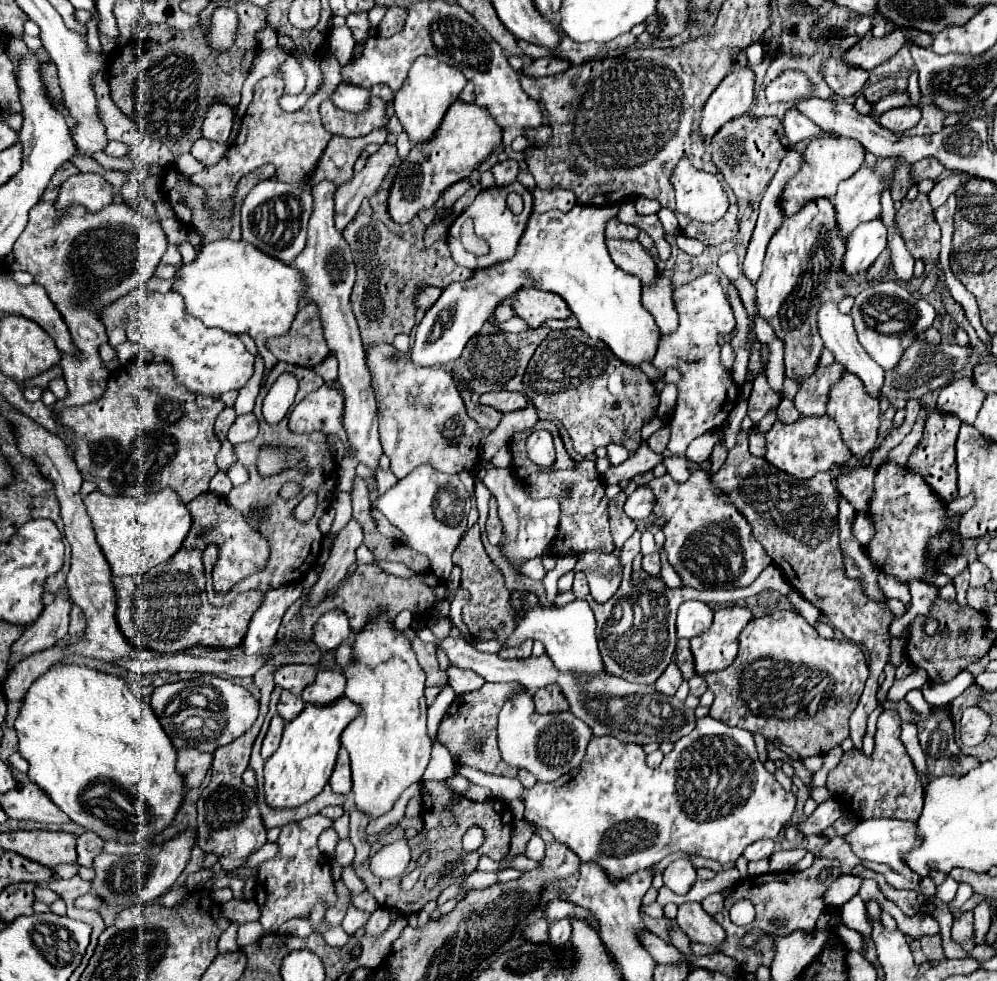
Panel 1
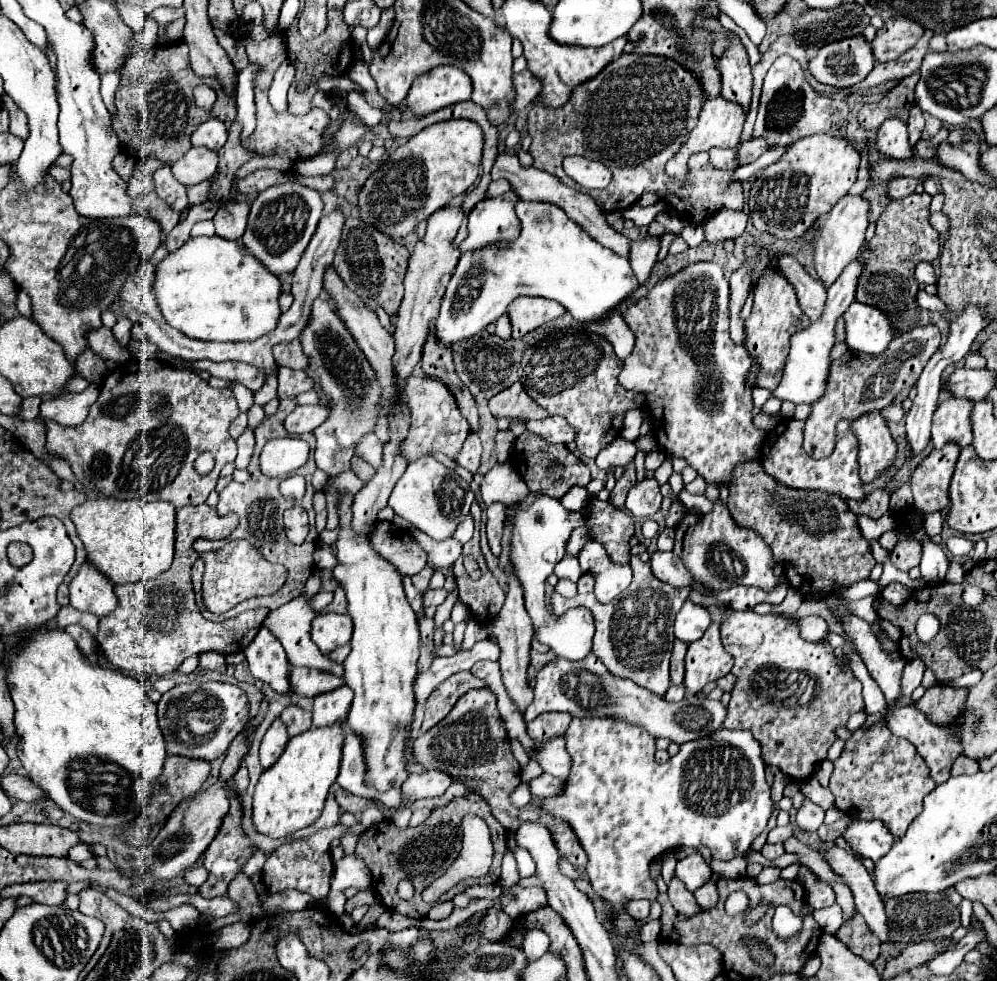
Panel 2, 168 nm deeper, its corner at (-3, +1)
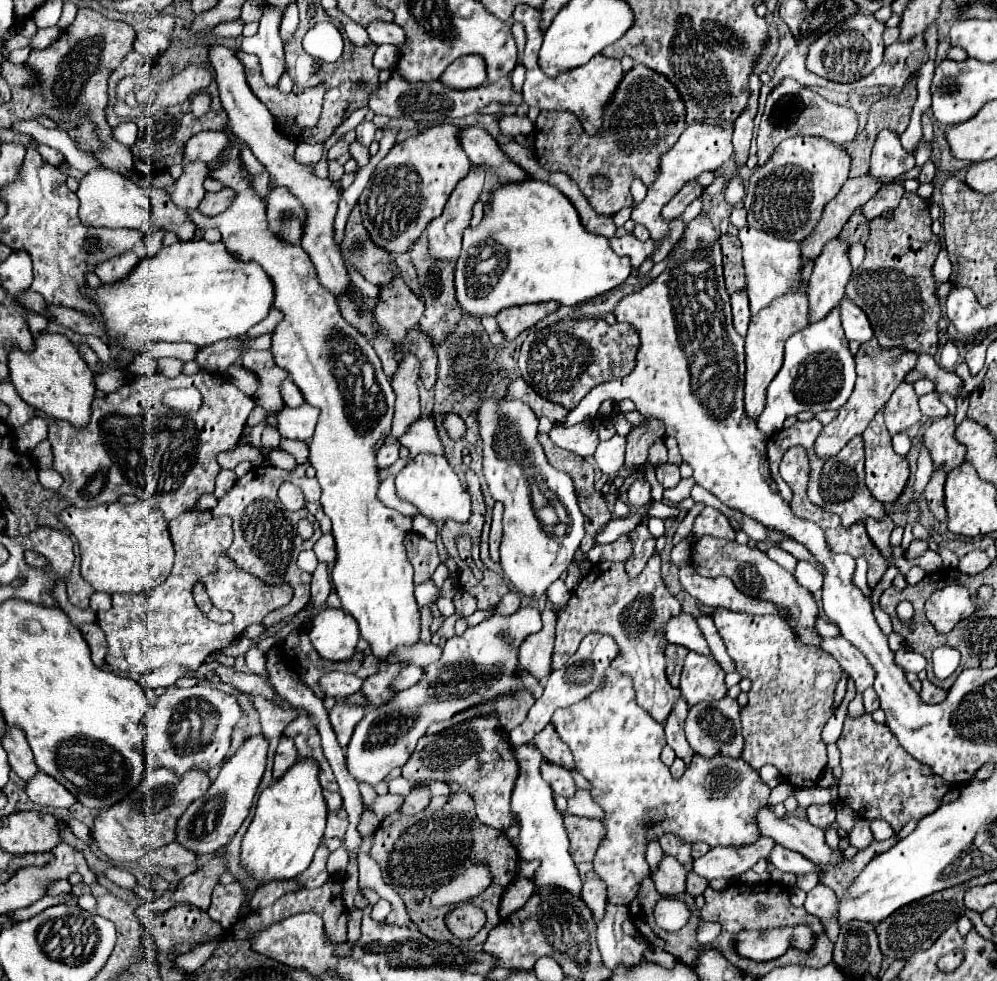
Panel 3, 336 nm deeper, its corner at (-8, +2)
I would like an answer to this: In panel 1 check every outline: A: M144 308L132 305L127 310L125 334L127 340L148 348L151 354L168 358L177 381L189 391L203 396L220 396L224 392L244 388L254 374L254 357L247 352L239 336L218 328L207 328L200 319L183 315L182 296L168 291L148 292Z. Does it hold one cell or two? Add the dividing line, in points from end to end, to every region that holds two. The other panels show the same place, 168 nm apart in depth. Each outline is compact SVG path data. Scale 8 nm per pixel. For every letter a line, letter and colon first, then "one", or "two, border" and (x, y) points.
A: one

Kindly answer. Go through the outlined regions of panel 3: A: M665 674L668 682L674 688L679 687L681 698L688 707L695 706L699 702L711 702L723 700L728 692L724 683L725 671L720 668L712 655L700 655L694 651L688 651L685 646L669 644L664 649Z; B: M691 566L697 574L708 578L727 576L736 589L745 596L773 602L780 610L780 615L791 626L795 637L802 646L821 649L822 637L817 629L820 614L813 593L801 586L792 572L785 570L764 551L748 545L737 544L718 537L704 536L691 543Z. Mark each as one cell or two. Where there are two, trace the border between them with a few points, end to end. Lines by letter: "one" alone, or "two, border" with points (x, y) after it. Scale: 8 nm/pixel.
A: two, border (688, 651), (680, 670), (679, 686)
B: one

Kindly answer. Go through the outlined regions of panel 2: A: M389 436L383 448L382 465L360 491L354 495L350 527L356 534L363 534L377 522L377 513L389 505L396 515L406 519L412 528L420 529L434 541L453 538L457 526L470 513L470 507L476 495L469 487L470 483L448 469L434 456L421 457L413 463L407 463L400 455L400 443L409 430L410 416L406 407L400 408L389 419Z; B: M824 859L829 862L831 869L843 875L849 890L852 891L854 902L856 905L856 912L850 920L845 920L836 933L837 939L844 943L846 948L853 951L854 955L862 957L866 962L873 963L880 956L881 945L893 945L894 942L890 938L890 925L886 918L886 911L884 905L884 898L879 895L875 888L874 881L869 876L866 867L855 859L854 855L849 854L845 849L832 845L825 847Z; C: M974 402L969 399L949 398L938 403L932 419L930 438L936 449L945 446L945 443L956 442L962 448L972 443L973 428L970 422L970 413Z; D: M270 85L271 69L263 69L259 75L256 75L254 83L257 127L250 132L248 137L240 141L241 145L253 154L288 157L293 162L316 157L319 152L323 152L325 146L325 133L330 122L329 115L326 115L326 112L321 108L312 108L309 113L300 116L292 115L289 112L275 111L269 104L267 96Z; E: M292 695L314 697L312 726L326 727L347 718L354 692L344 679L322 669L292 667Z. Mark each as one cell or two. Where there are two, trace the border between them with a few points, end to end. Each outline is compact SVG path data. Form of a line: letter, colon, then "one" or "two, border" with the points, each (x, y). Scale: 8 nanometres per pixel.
A: two, border (407, 463), (391, 489), (387, 499), (388, 504)
B: two, border (855, 913), (861, 915), (868, 928), (881, 944)
C: one
D: one
E: two, border (343, 682), (335, 688), (321, 692), (314, 697)

